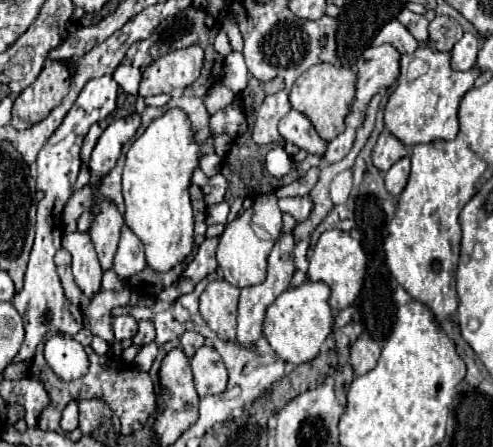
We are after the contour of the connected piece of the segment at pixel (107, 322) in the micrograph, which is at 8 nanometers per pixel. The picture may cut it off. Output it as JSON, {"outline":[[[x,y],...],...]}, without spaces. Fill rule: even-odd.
{"outline":[[[129,286],[121,290],[101,290],[95,298],[91,298],[89,306],[85,308],[85,320],[87,328],[107,340],[107,344],[115,342],[113,328],[111,328],[111,310],[117,306],[127,306],[129,304],[131,290]]]}

